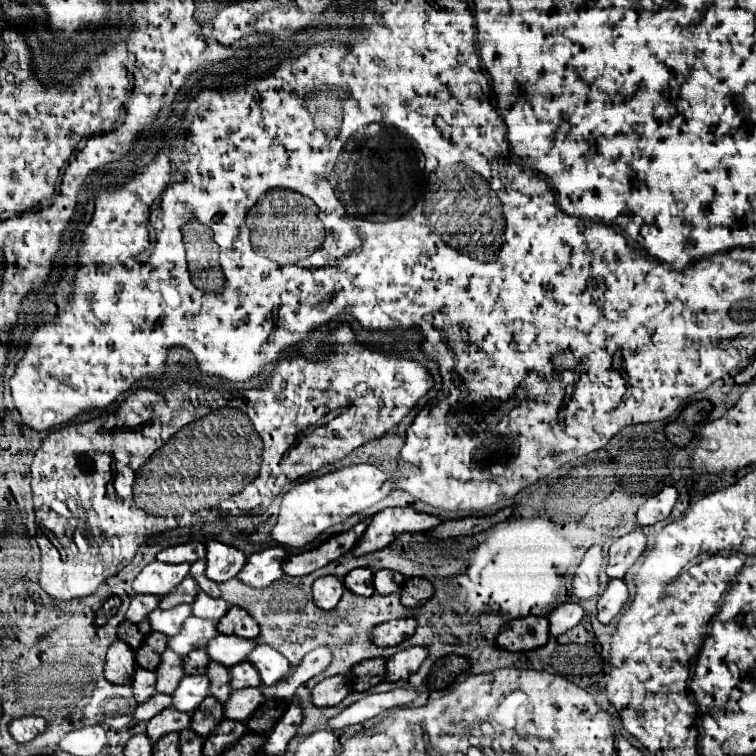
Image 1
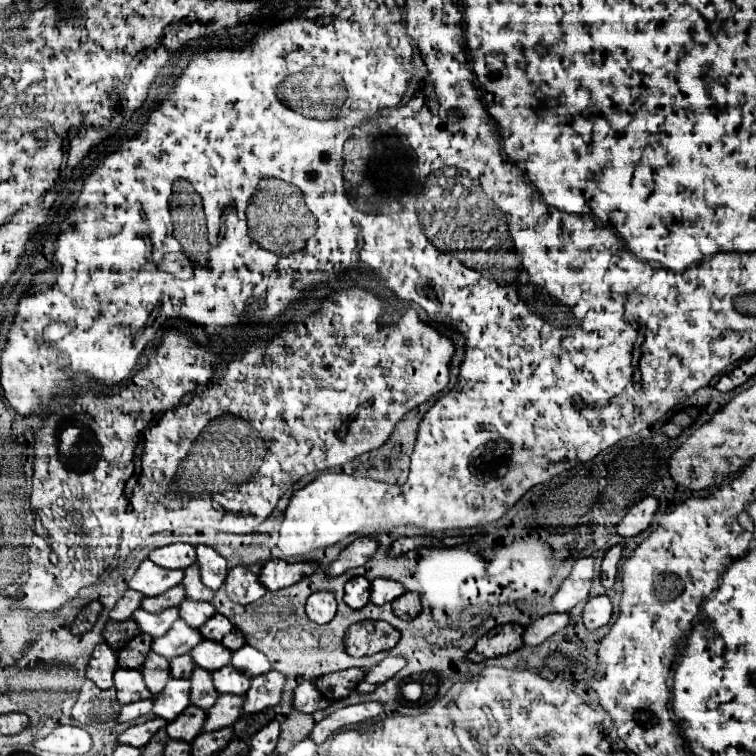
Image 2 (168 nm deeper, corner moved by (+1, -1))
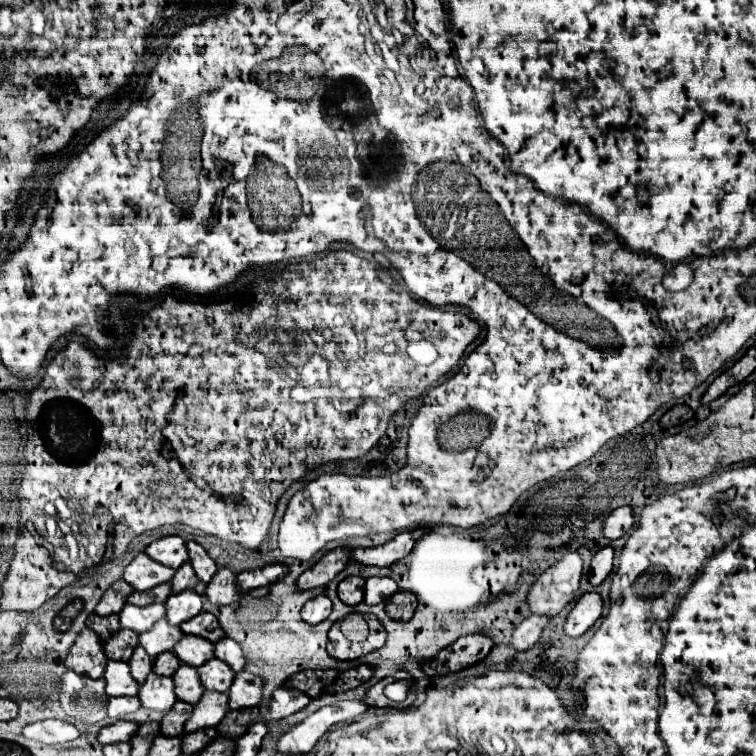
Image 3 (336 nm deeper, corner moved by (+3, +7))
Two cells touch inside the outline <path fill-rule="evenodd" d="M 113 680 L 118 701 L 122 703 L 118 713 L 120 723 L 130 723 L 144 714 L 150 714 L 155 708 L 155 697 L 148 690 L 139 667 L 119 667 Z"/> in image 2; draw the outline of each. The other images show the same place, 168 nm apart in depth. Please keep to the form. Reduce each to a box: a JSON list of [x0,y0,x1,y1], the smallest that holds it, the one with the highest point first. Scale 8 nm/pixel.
[[113,667,153,704],[118,697,155,723]]

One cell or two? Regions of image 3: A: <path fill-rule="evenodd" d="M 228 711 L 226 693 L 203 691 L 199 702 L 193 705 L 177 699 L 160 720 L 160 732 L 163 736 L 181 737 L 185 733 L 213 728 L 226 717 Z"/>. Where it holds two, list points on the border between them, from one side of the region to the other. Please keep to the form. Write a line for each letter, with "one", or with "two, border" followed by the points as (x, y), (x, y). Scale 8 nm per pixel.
A: two, border (193, 705), (192, 711), (183, 723), (183, 730), (185, 732)

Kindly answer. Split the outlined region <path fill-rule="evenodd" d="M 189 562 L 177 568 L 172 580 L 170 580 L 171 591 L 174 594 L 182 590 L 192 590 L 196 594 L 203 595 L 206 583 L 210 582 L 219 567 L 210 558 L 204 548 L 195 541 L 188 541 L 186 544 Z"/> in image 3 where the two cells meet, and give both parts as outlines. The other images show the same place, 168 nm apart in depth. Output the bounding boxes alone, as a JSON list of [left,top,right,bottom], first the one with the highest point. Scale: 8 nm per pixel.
[[186,541,219,583],[170,562,206,595]]

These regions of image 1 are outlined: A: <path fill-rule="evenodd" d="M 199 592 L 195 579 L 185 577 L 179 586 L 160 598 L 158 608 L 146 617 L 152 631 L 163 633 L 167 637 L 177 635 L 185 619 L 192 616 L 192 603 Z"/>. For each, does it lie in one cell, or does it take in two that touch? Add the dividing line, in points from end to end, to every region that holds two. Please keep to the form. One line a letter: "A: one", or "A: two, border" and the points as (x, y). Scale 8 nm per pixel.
A: two, border (191, 604), (182, 603), (171, 608), (158, 608)

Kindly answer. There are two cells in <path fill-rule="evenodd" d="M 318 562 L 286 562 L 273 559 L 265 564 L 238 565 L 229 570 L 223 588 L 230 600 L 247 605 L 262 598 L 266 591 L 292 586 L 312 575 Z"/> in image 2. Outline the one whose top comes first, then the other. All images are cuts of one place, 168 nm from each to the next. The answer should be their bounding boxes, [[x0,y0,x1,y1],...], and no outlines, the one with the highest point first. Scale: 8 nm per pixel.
[[260,559,319,591],[223,564,267,605]]

